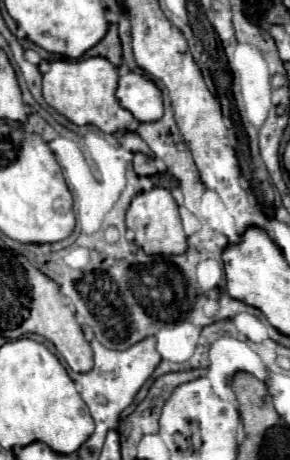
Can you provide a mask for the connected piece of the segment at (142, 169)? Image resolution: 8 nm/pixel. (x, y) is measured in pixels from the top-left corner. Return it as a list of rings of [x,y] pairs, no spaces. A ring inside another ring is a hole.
[[[134,154],[134,172],[138,176],[152,176],[152,174],[156,174],[156,166],[150,156]]]

